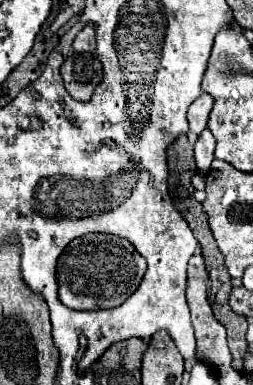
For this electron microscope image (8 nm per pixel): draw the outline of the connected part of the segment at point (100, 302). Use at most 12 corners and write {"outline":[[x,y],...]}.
{"outline":[[117,235],[73,239],[59,257],[59,299],[111,309],[147,271]]}

